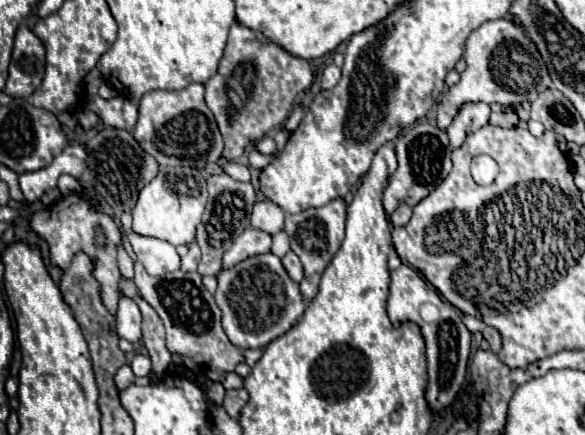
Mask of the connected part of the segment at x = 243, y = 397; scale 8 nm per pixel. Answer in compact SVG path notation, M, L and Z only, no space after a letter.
M239 388L239 390L227 390L225 394L225 400L223 400L223 408L229 412L229 416L239 416L243 406L247 404L249 400L249 394L245 388Z

